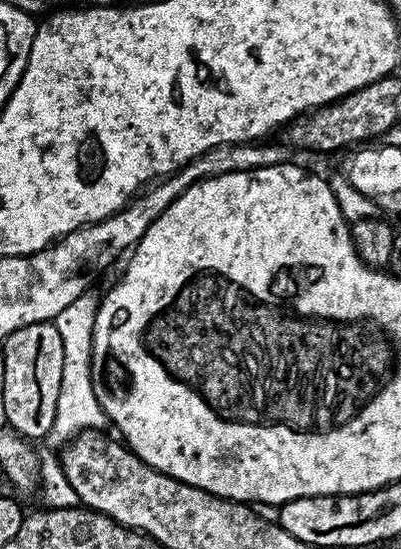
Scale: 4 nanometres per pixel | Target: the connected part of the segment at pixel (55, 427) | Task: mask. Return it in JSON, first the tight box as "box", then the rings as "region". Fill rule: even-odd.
{"box":[44,285,107,449],"region":[[[96,285],[83,288],[62,306],[60,313],[54,318],[52,324],[57,334],[63,340],[64,360],[61,368],[61,381],[59,398],[57,399],[56,419],[46,433],[44,443],[56,449],[63,448],[79,433],[85,431],[98,431],[107,426],[106,413],[96,399],[95,389],[91,381],[91,331],[94,329],[98,308],[101,305],[102,291]]]}

